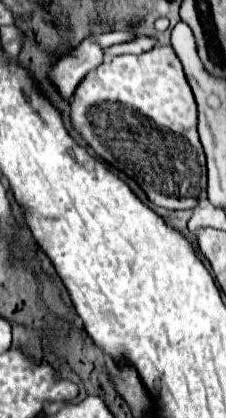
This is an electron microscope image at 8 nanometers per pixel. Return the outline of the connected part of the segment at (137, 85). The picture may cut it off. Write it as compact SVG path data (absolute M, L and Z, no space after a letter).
M154 46L152 50L140 54L140 56L116 56L110 62L102 62L96 70L88 72L88 76L80 82L80 86L76 88L74 96L72 96L72 104L70 104L72 112L72 124L74 128L84 136L84 140L94 148L94 152L104 158L106 162L110 162L112 166L116 166L118 170L122 170L126 176L134 178L140 188L148 194L150 202L162 208L170 208L170 210L186 210L186 208L194 208L202 198L204 198L204 190L206 190L206 158L204 158L204 150L202 144L198 140L198 130L196 130L196 102L192 96L192 90L184 78L180 60L176 58L176 54L172 54L170 46Z

